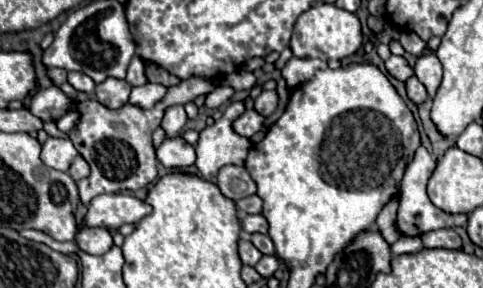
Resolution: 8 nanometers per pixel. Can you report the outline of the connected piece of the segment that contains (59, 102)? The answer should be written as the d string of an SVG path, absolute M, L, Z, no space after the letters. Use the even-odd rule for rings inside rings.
M48 87L36 93L30 101L30 113L40 117L42 121L58 121L68 109L72 101L58 87Z

